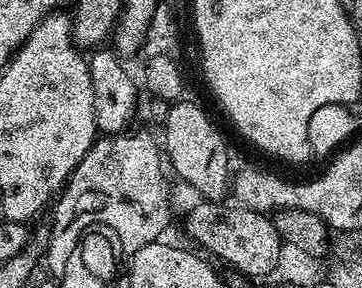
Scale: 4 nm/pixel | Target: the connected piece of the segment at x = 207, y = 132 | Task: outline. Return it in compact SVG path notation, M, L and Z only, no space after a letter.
M179 99L171 104L164 126L164 153L168 158L169 168L172 173L174 168L174 173L180 180L187 181L196 192L202 193L198 195L212 201L222 201L232 185L230 149L226 146L221 131L214 126L213 119L196 102L186 100Z

